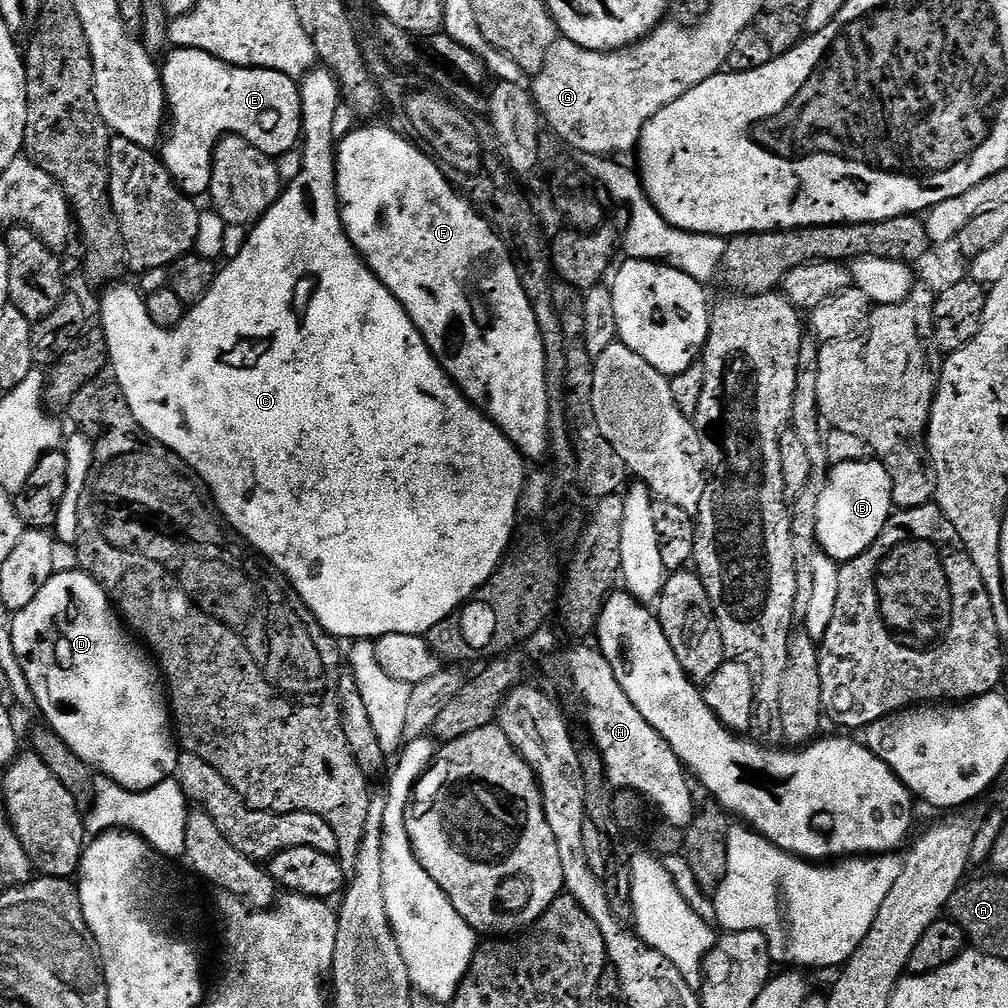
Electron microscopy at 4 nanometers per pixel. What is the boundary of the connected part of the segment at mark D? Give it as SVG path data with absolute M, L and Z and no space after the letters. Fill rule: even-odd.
M83 570L55 573L42 586L42 590L38 590L34 602L30 602L30 606L15 613L11 619L10 631L14 642L14 654L18 654L18 662L22 662L22 674L26 674L26 682L30 682L30 690L34 690L36 708L48 719L45 720L47 727L60 735L62 742L66 742L70 751L78 754L78 758L82 758L82 762L86 762L89 768L95 770L101 777L108 777L132 792L145 792L164 780L175 777L181 749L178 747L178 740L170 723L170 701L166 695L165 685L162 683L161 673L153 657L138 643L137 637L127 627L122 626L112 601L104 593L104 587L94 577Z

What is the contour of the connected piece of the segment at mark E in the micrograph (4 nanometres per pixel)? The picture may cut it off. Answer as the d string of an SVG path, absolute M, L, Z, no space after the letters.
M173 47L171 51L160 68L170 123L158 155L186 196L200 198L207 193L212 154L225 136L246 138L273 158L285 156L301 143L302 98L293 77L269 68L240 68L193 48Z

